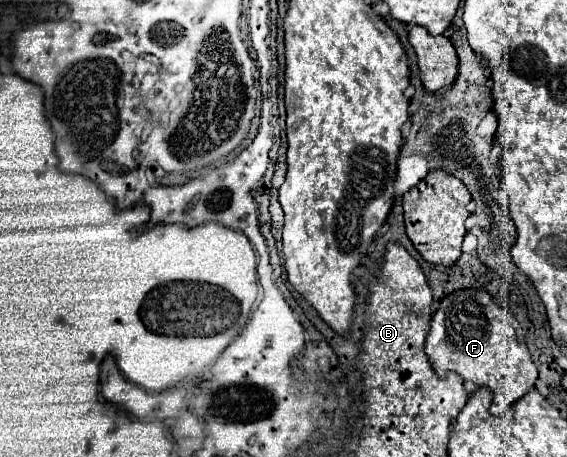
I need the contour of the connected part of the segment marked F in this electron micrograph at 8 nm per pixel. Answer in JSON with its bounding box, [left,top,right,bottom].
[425,290,537,416]

